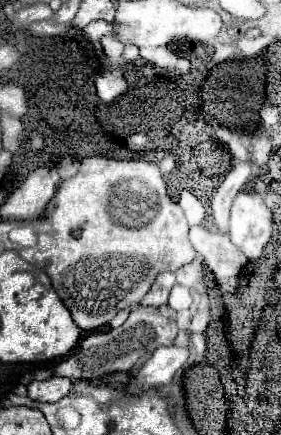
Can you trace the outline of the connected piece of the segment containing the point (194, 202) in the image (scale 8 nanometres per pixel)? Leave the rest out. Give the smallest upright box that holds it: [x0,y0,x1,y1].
[178,190,206,219]

